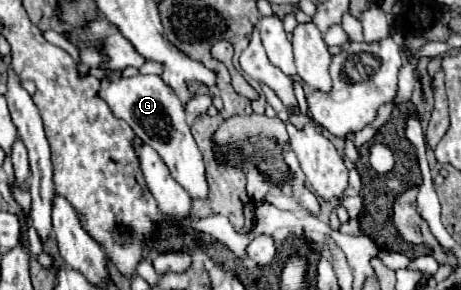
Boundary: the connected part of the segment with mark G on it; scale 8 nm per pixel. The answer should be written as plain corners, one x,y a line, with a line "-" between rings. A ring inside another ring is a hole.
135,75
129,79
117,79
111,81
107,87
103,85
97,93
99,99
103,99
111,113
117,119
127,121
127,125
133,129
133,133
147,145
151,145
175,181
193,197
193,199
205,199
209,195
209,185
205,179
205,165
203,155
191,135
191,127
187,125
185,109
173,89
163,83
159,75

